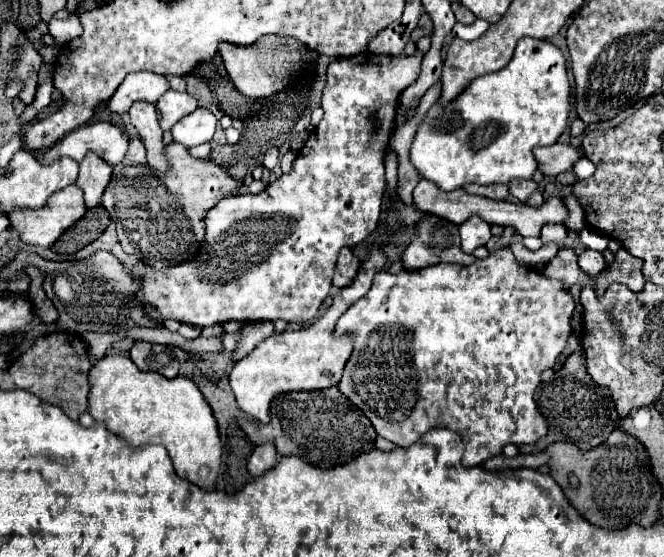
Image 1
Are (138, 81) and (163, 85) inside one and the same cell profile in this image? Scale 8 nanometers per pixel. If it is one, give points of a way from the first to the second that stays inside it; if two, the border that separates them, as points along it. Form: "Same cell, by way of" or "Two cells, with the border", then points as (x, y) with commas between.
Same cell, by way of (151, 88)

